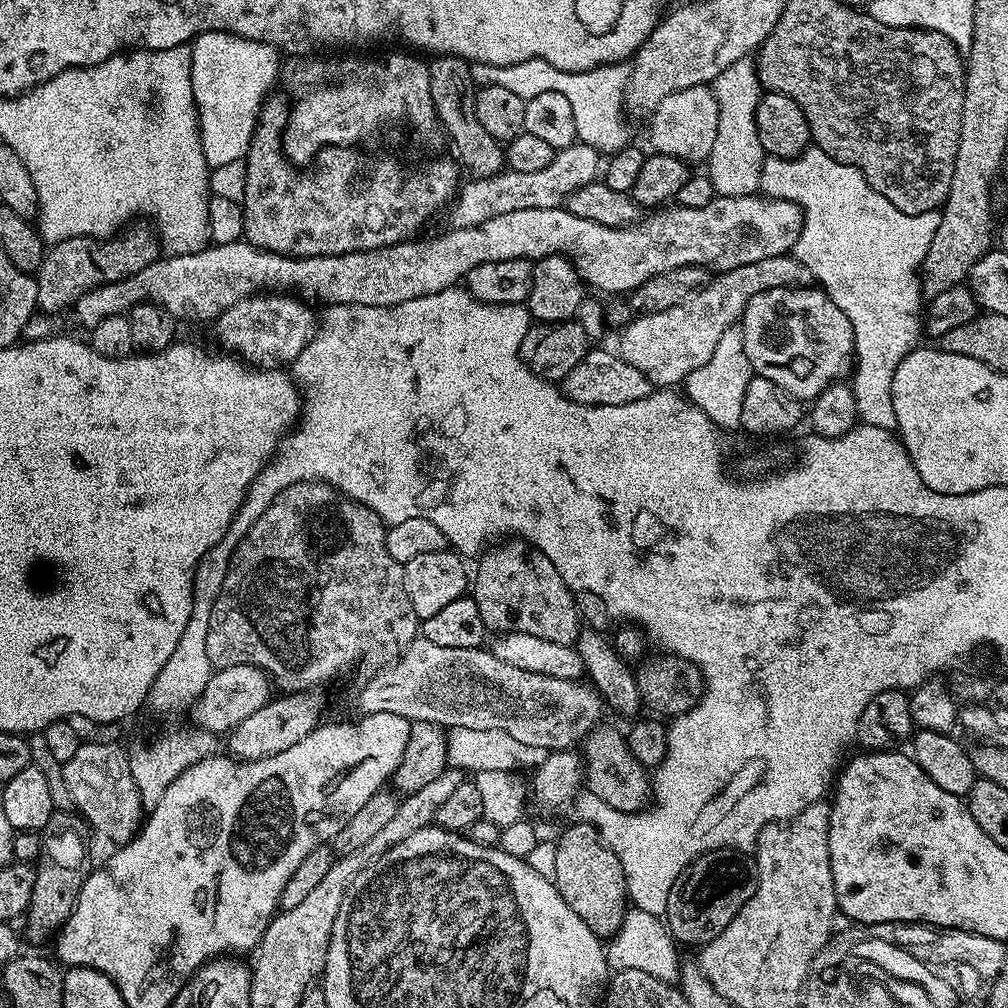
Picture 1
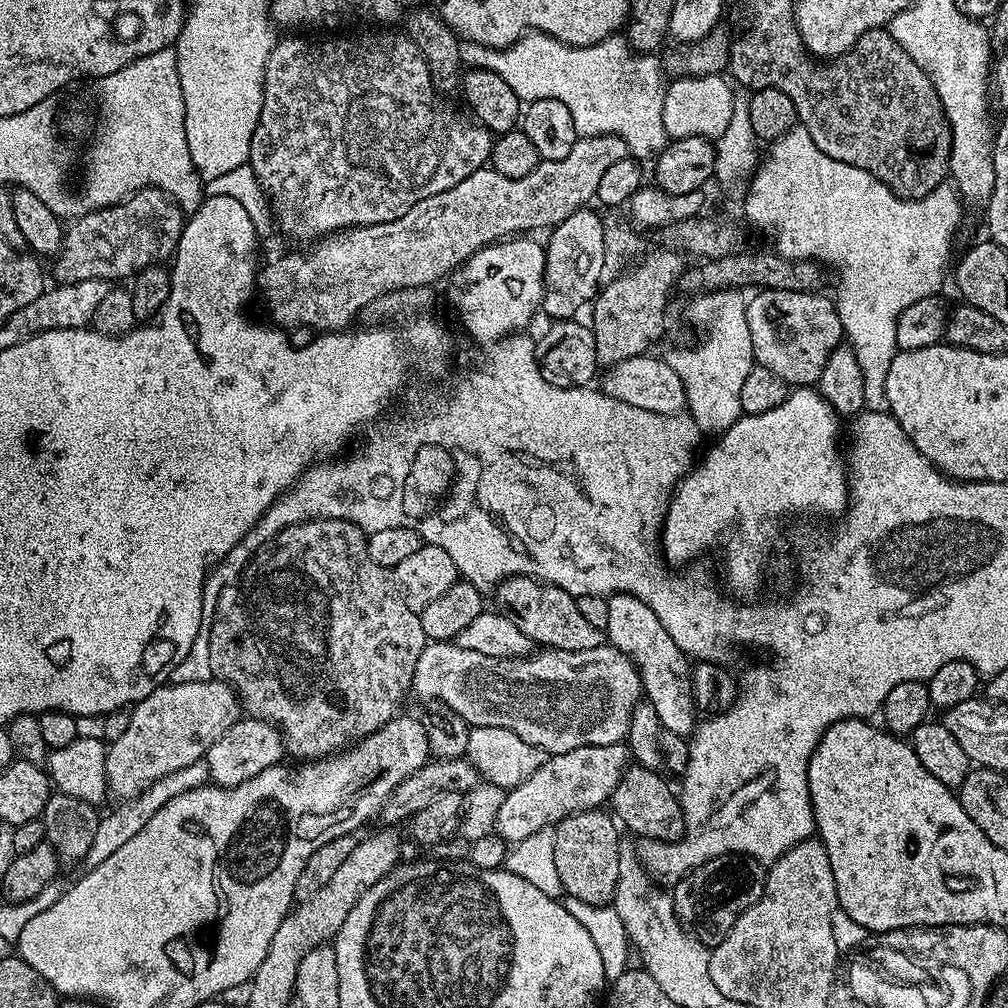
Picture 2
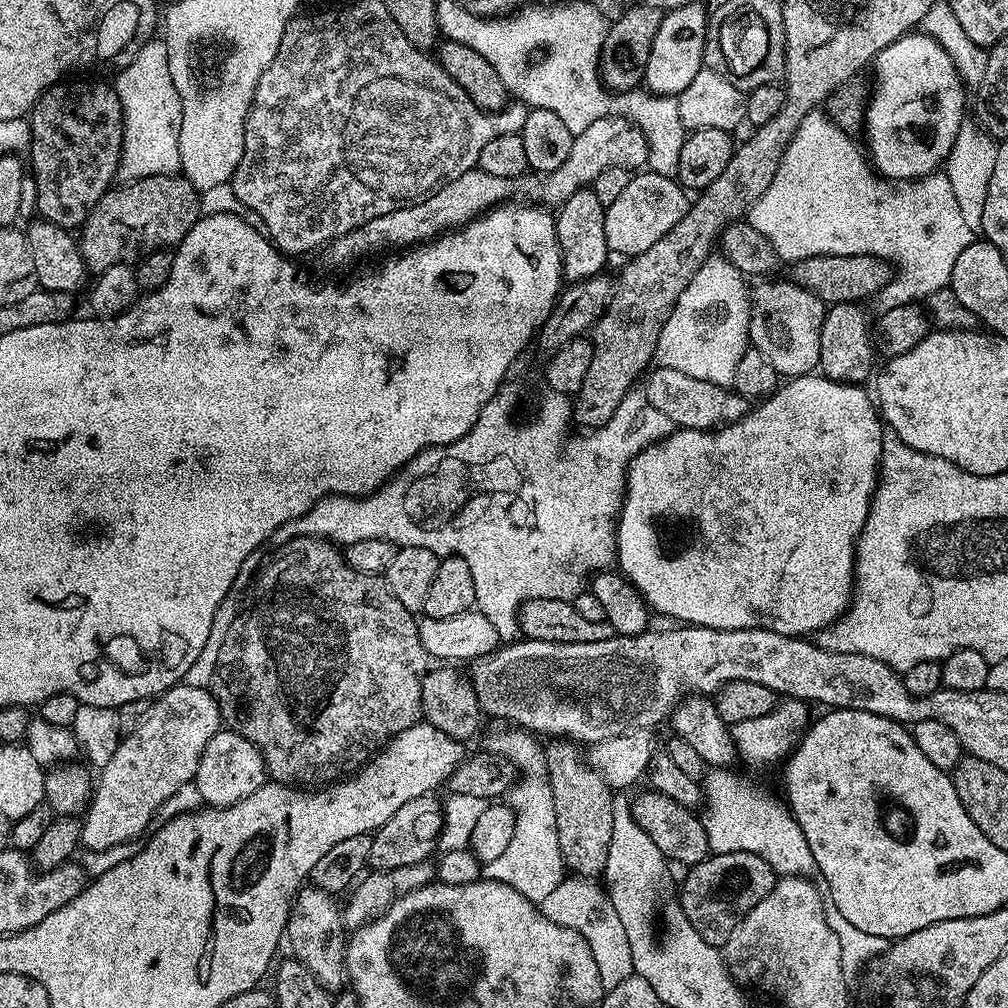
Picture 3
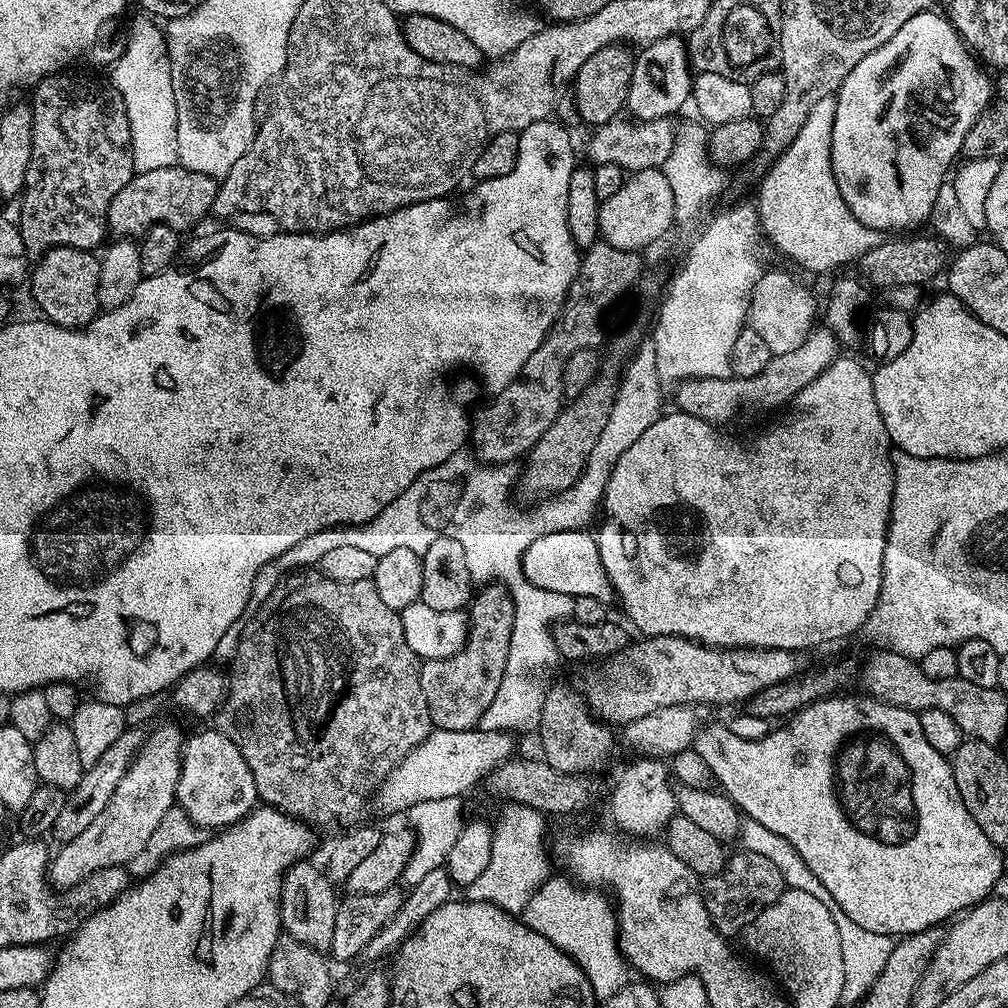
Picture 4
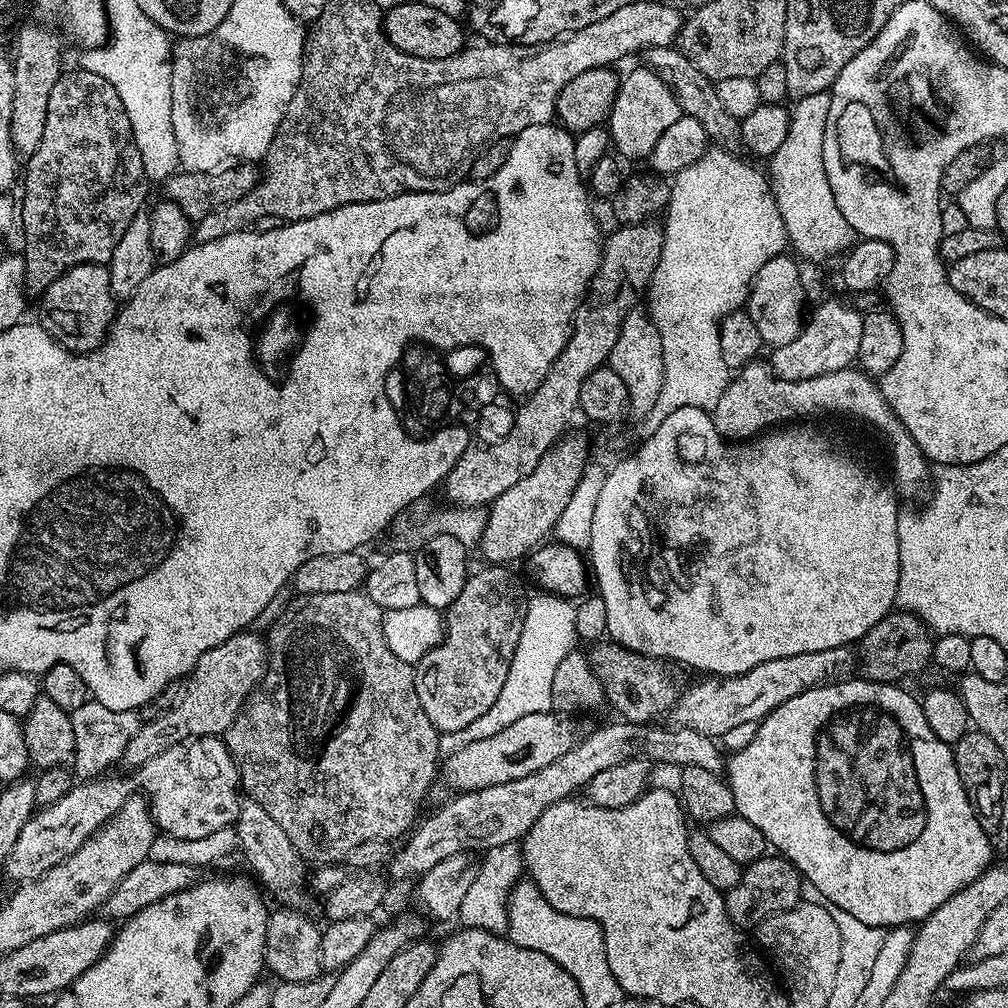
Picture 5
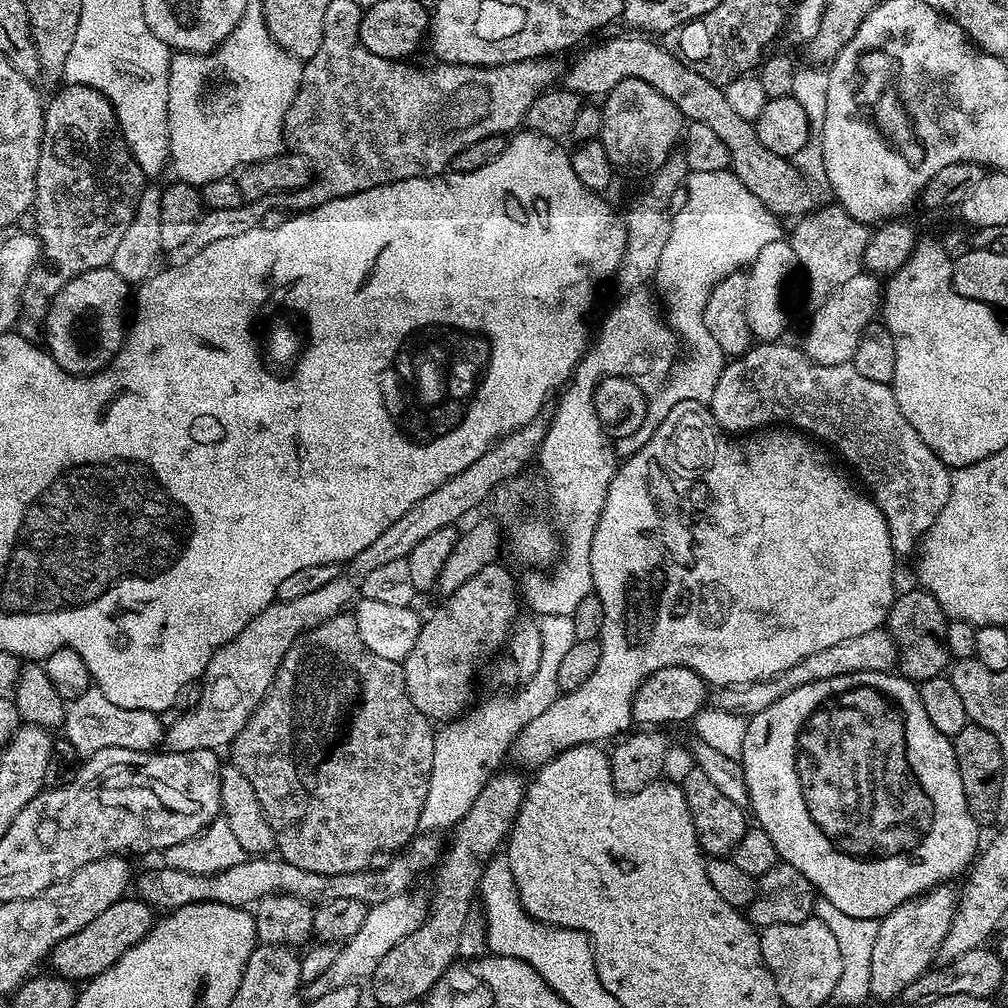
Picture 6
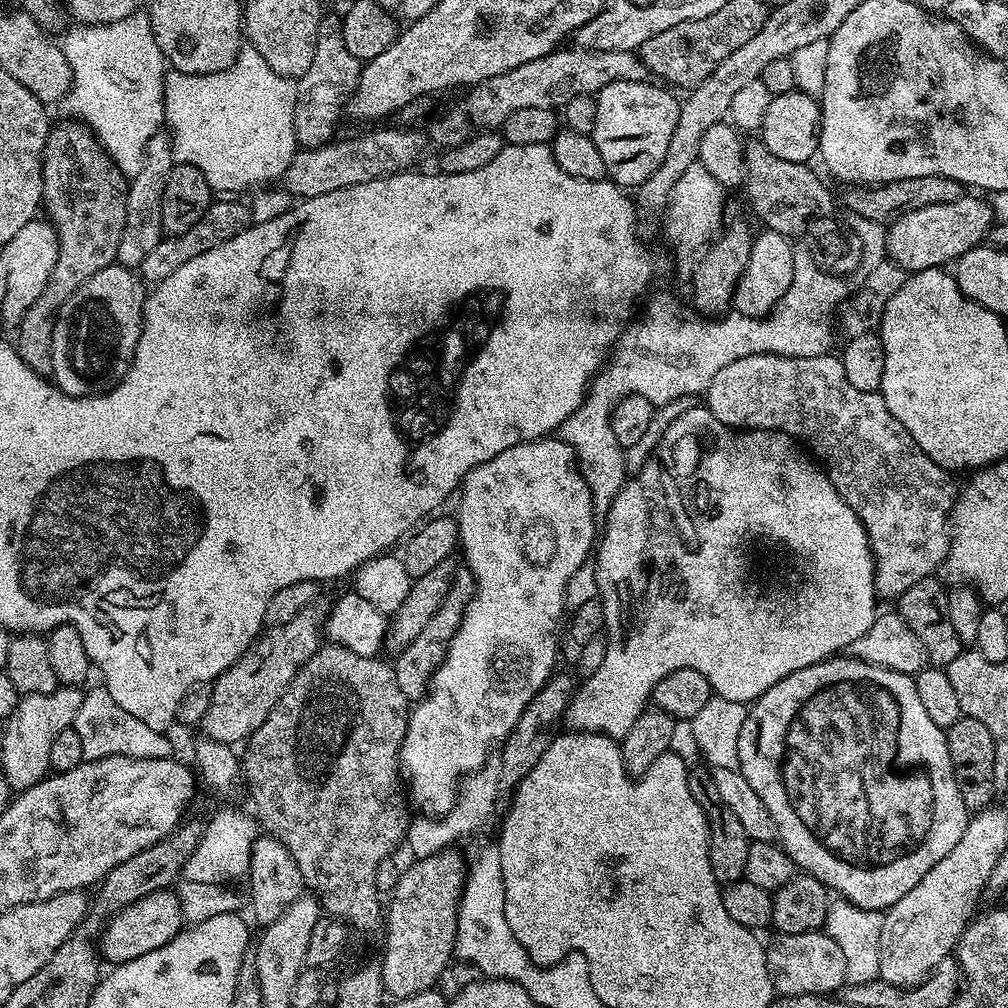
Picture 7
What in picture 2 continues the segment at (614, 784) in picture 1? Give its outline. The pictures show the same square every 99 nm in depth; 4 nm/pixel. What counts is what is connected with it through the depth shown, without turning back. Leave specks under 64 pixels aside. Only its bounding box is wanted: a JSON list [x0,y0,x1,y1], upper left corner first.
[610,763,684,840]

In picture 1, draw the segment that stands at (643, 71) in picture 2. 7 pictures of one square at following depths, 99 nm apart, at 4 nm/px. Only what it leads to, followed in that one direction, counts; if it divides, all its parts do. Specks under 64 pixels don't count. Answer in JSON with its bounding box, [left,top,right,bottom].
[470,60,629,154]

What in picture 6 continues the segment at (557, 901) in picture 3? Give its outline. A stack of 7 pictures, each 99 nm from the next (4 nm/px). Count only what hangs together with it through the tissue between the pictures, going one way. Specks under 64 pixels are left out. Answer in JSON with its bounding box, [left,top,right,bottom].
[478,853,594,981]

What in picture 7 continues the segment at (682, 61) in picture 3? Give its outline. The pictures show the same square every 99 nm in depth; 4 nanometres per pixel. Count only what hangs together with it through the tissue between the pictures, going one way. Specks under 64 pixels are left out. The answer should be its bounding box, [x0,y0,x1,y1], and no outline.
[592,80,681,190]

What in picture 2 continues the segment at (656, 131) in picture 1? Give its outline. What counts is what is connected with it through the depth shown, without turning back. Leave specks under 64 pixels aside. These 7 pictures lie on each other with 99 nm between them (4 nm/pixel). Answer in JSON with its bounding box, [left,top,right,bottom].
[662,75,733,141]

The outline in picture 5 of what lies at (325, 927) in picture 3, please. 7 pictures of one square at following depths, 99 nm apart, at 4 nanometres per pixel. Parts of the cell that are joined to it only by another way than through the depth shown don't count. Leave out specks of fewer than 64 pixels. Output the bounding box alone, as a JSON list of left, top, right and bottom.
[234,798,310,909]

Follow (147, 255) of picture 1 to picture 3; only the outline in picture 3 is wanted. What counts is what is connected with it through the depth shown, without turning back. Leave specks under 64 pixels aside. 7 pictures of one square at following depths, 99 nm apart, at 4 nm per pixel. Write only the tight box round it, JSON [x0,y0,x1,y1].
[78,174,202,274]

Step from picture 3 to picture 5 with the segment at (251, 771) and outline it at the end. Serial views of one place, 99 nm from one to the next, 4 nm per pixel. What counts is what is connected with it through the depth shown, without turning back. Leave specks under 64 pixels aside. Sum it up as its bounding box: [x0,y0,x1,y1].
[135,736,242,840]

